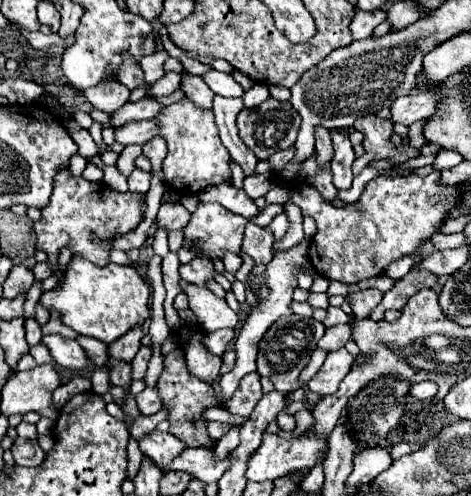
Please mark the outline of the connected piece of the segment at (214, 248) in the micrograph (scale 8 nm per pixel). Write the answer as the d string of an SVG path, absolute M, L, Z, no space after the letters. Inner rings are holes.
M201 202L199 208L191 214L189 224L183 228L183 246L189 248L195 256L205 256L211 262L215 258L223 258L225 252L239 254L245 226L247 226L247 218L227 212L227 208L223 208L221 204L215 204L215 202L203 204Z

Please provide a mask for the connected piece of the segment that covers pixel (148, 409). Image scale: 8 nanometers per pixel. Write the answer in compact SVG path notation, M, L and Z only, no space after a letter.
M145 388L143 392L139 392L139 394L135 396L135 400L137 400L139 410L141 410L143 414L147 414L147 416L149 416L149 414L155 414L155 412L159 412L159 410L163 408L163 400L161 400L157 388Z

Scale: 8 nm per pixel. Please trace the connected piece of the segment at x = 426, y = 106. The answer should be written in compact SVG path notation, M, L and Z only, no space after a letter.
M419 92L411 96L403 96L391 104L391 122L411 126L413 122L425 120L435 112L437 96L435 92Z

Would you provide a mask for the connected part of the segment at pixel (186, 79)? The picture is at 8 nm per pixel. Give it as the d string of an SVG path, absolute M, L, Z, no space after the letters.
M185 74L181 80L181 88L197 108L203 108L203 110L211 108L215 94L209 90L209 86L203 82L201 76L187 76Z

